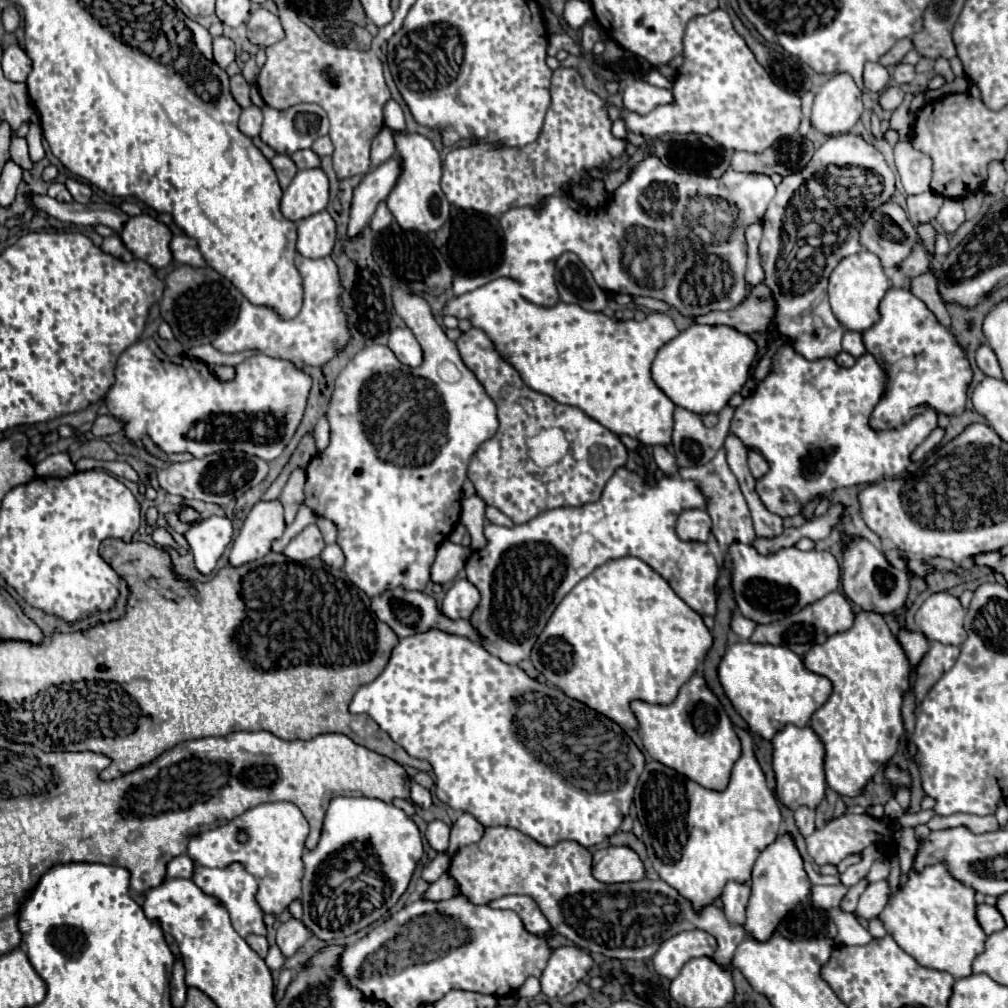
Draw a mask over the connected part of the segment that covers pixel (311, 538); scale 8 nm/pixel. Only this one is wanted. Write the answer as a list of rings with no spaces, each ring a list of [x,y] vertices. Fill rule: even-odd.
[[[311,524],[289,542],[283,554],[289,556],[291,560],[311,560],[311,558],[317,558],[323,548],[325,548],[325,542],[319,528]]]

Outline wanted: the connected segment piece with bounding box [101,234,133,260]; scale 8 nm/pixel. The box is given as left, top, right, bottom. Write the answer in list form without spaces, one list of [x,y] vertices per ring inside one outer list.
[[[117,234],[109,236],[109,238],[103,238],[103,244],[101,244],[101,250],[119,258],[119,260],[133,260],[133,254],[123,246],[121,238]]]

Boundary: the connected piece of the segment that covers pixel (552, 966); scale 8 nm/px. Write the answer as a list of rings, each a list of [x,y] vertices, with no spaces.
[[[563,946],[557,948],[543,974],[541,974],[541,992],[549,998],[561,998],[567,996],[583,976],[587,976],[587,972],[593,966],[593,958],[575,948],[575,946]]]

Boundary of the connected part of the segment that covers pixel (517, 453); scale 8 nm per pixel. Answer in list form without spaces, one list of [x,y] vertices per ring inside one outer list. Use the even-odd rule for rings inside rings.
[[[471,328],[469,332],[463,332],[455,344],[465,366],[477,376],[485,392],[495,402],[499,418],[497,434],[487,440],[469,462],[467,474],[475,486],[475,492],[485,498],[489,506],[495,506],[507,514],[515,524],[525,524],[541,512],[553,508],[577,508],[599,500],[601,492],[595,492],[595,488],[601,490],[611,474],[627,462],[627,448],[619,436],[591,420],[579,408],[559,404],[553,398],[525,386],[519,372],[497,352],[495,344],[483,330]],[[551,426],[561,428],[571,446],[563,460],[549,468],[539,468],[529,458],[525,438],[535,434],[539,428]]]

